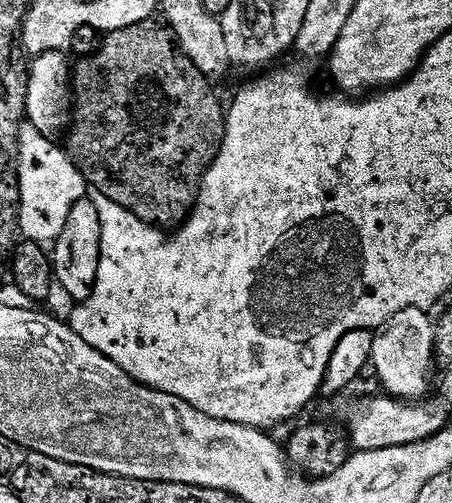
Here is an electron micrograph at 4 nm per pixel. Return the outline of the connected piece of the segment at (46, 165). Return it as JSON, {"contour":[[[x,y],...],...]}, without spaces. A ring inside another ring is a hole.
{"contour":[[[26,122],[19,134],[20,234],[41,244],[55,243],[66,226],[66,216],[74,204],[85,199],[88,185],[67,151],[56,146],[34,126]]]}

